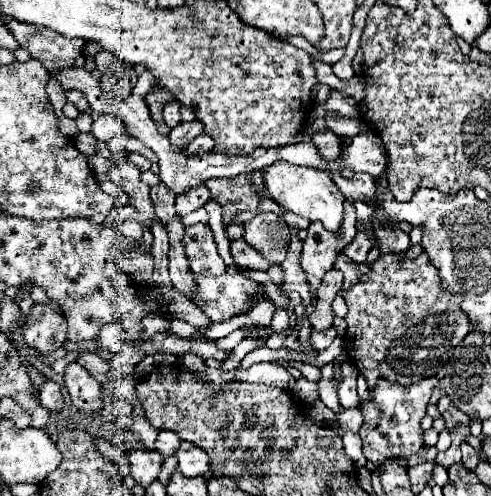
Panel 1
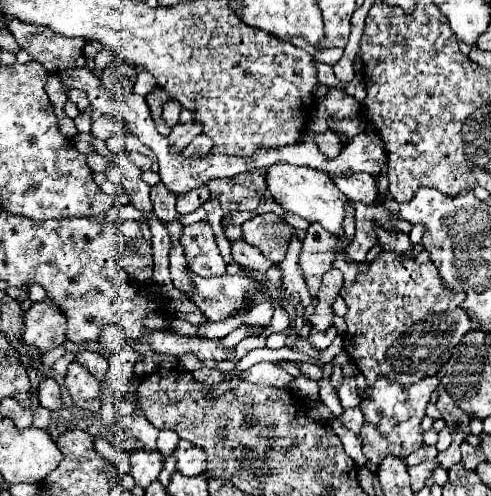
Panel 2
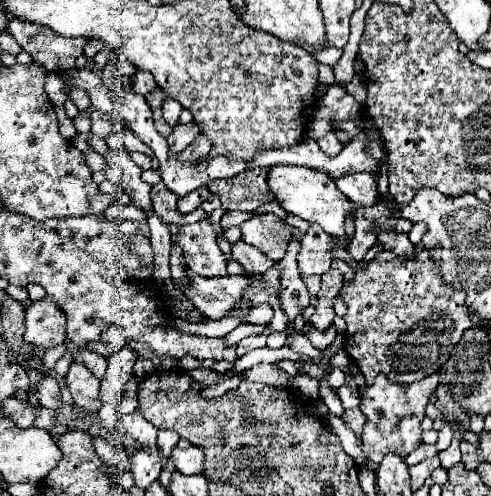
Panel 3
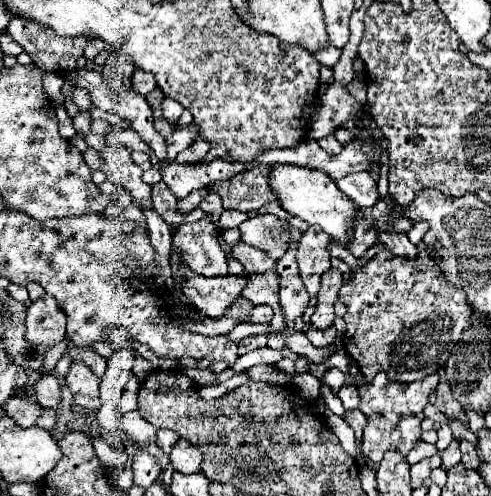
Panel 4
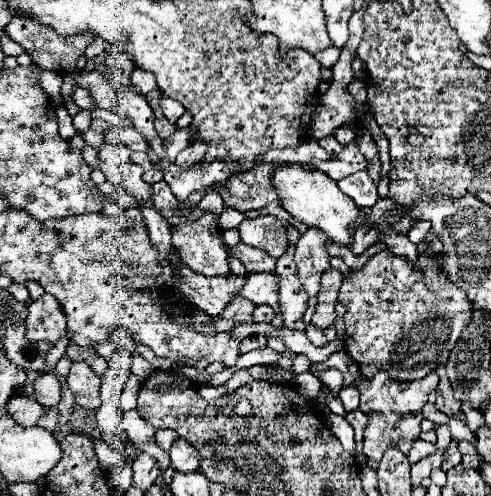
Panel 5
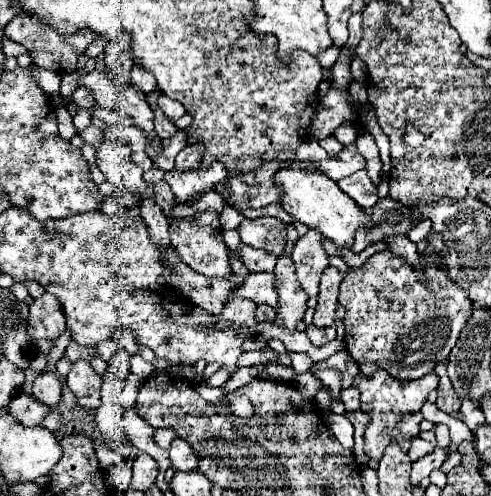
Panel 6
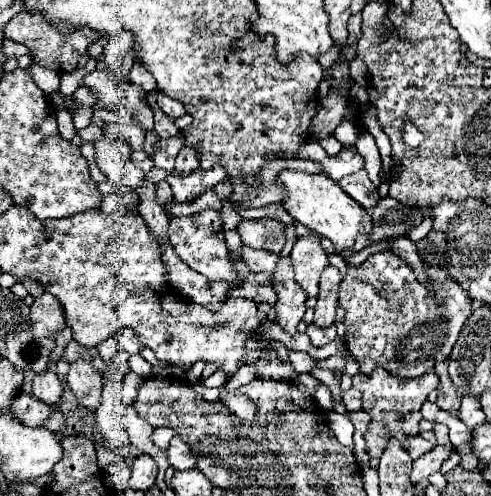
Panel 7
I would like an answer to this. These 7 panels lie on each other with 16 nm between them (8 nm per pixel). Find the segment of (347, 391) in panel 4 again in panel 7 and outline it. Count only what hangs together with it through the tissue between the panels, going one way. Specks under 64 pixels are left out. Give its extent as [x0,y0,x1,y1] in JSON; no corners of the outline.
[342,388,362,412]

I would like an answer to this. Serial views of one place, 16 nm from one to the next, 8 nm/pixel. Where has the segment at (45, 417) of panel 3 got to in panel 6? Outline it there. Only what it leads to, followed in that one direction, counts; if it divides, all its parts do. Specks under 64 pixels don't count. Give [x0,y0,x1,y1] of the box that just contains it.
[40,408,60,432]

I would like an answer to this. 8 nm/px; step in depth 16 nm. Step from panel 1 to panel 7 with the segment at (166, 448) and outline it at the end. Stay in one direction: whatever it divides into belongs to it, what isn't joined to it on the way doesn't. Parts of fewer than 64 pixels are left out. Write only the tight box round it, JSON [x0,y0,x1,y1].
[152,428,176,450]

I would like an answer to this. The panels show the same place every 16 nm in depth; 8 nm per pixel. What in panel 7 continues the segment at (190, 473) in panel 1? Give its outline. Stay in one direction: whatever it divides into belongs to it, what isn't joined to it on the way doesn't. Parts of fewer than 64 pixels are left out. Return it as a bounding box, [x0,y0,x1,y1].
[168,436,196,470]

